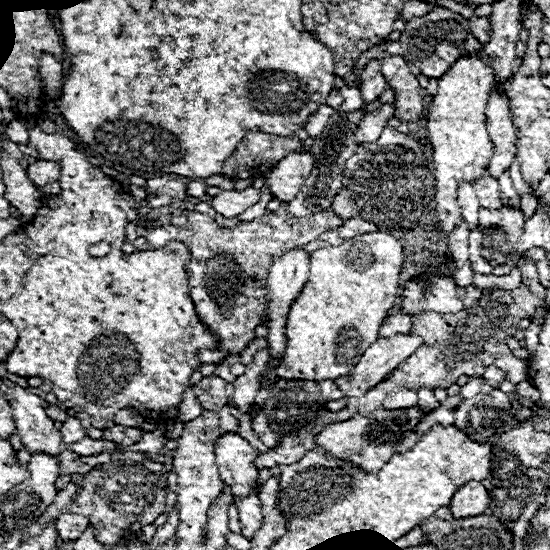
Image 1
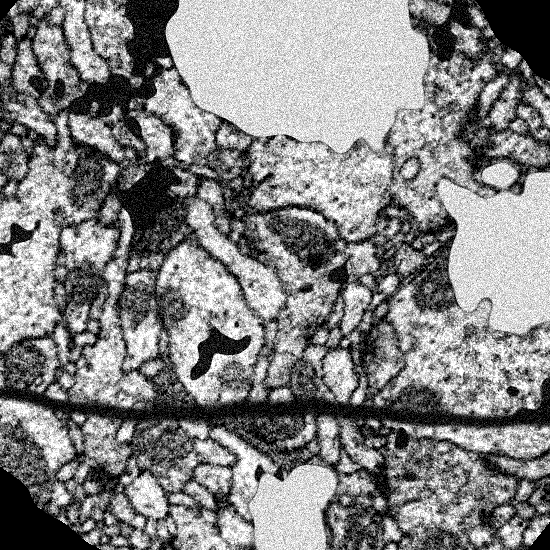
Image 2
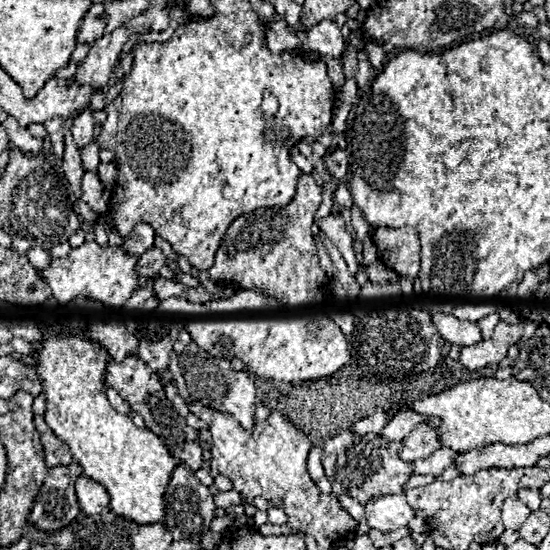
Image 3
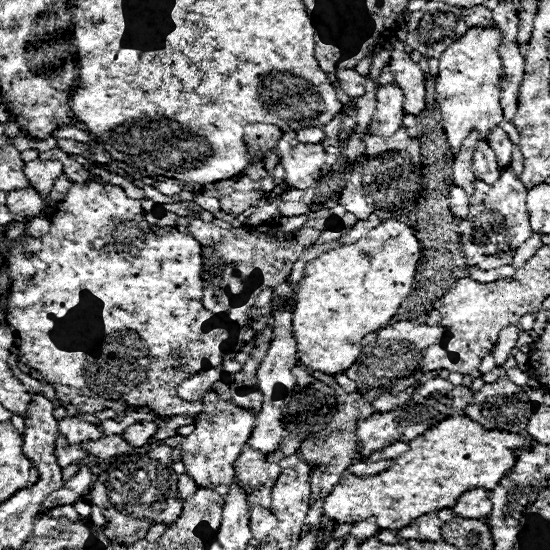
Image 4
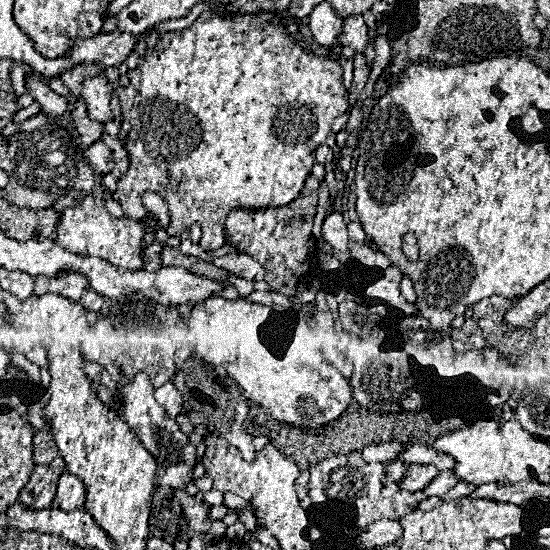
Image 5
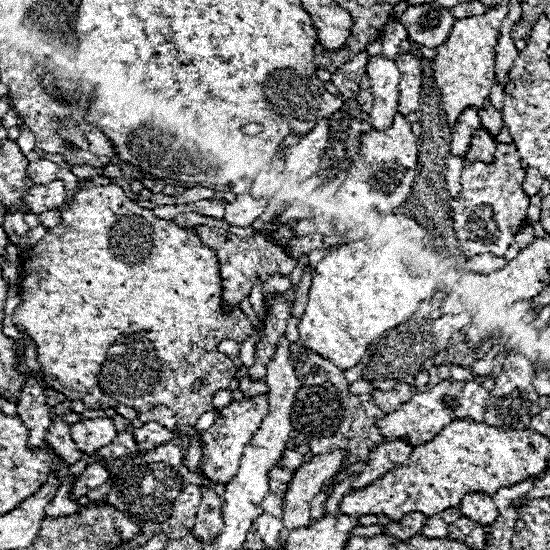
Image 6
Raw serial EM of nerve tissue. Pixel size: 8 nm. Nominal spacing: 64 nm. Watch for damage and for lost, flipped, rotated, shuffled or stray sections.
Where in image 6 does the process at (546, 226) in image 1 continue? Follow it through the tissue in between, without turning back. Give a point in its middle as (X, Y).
(533, 183)

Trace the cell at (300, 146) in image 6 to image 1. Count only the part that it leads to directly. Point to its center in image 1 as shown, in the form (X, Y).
(286, 181)

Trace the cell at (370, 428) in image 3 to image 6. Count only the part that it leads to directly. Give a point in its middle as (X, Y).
(454, 167)

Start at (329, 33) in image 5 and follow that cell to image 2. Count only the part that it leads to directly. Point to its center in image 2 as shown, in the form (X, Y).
(501, 112)

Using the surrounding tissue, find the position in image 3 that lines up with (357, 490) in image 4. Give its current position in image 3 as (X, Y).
(81, 373)

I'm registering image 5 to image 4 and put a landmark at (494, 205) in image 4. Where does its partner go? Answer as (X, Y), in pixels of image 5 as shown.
(370, 487)

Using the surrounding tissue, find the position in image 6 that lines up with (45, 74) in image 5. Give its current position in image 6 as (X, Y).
(61, 484)

